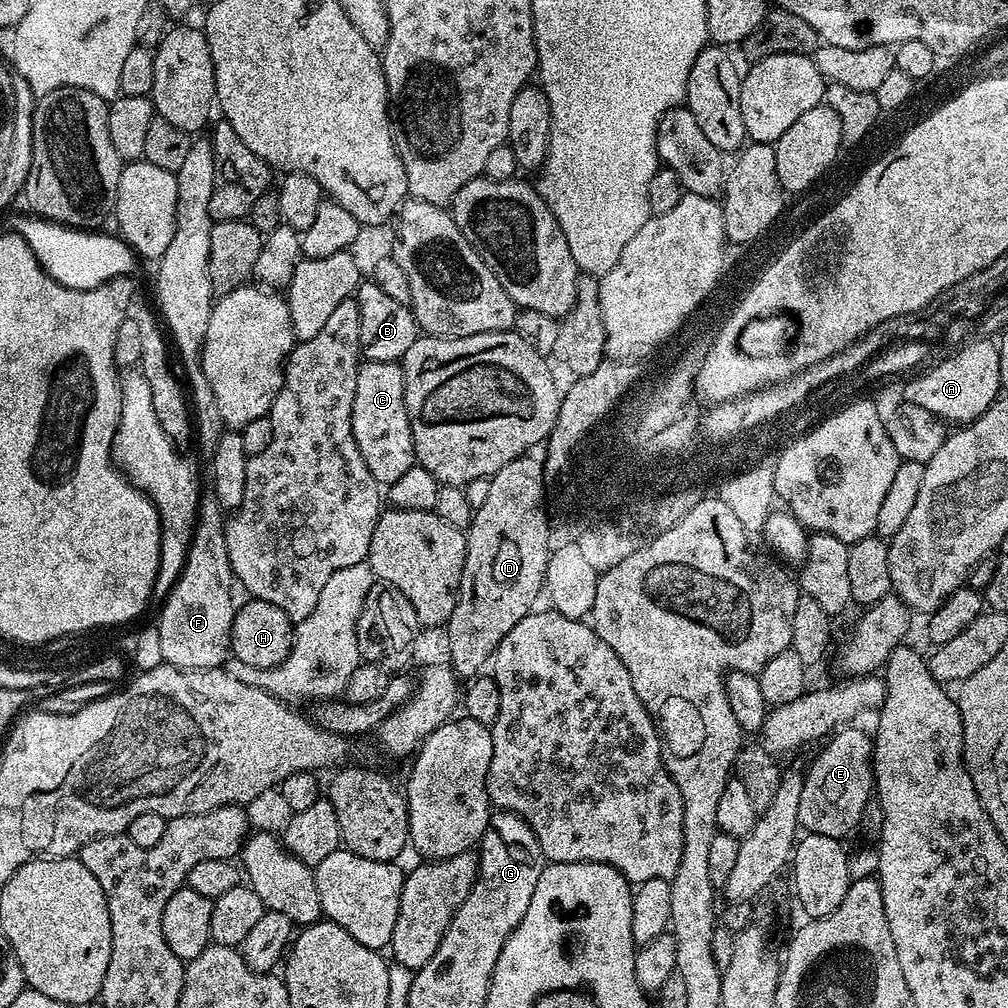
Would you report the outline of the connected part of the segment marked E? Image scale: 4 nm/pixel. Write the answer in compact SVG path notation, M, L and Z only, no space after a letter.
M848 726L837 731L822 747L822 752L815 758L810 768L805 771L802 788L802 802L799 808L799 825L807 832L823 834L835 840L845 839L854 827L858 828L863 821L865 807L871 803L875 774L872 771L873 739L868 737L856 726Z

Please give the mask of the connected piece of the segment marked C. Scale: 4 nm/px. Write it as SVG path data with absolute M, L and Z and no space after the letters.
M364 360L358 370L358 386L354 386L354 406L352 407L352 429L354 442L358 442L358 450L362 454L362 462L366 462L366 470L374 474L376 483L381 486L393 484L406 470L416 464L416 451L410 430L410 418L406 410L406 382L404 369L399 363L370 362Z

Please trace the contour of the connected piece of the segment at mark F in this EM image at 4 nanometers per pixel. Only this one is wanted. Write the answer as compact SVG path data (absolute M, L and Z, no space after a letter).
M201 495L200 509L196 511L196 525L192 531L192 541L188 547L184 568L161 607L164 609L160 612L158 627L162 638L162 658L165 664L173 664L176 668L184 668L187 672L221 667L230 656L232 623L236 617L237 605L232 604L234 577L230 566L230 554L226 550L225 523L225 509L221 508L215 495Z

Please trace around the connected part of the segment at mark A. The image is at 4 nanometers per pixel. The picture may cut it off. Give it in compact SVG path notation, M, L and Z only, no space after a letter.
M976 340L965 343L959 350L953 351L952 356L945 360L940 360L929 372L924 372L921 376L916 376L904 388L903 399L914 406L922 406L922 410L930 410L934 415L940 417L945 422L953 425L963 426L971 424L979 418L987 408L1001 395L1002 385L1000 383L1000 371L998 370L998 347L988 340Z

